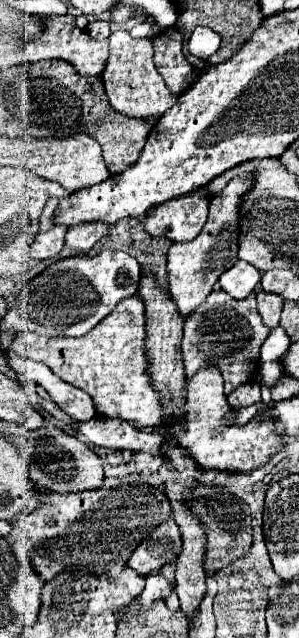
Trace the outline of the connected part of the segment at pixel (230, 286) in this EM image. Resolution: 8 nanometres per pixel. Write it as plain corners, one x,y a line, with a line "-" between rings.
238,261
234,267
220,275
220,287
234,299
246,299
246,295
250,295
258,287
258,283
260,271
248,261

